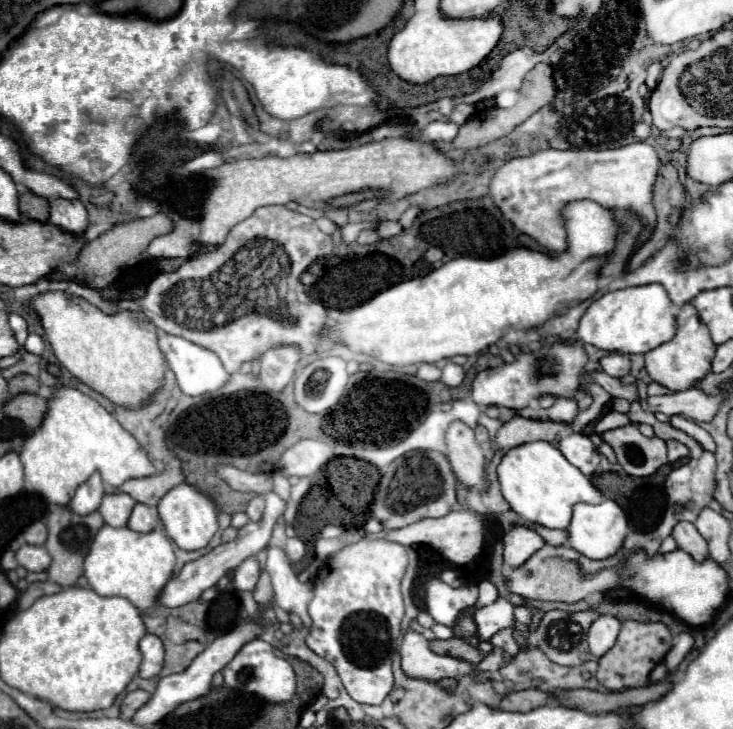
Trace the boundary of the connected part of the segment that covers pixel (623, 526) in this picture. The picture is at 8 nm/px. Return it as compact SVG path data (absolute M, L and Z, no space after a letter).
M606 499L606 501L598 503L598 505L580 503L574 509L568 533L570 533L568 545L572 549L576 549L578 553L584 553L590 559L606 559L606 557L616 555L622 549L624 539L628 535L628 521L624 517L624 511L612 499Z

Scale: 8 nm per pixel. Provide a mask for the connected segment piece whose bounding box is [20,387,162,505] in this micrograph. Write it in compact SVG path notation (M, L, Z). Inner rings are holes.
M62 387L48 401L48 413L36 433L28 437L20 451L26 481L48 503L68 505L78 485L88 481L94 471L100 473L106 487L120 487L128 479L152 477L162 471L140 443L92 397L72 387Z

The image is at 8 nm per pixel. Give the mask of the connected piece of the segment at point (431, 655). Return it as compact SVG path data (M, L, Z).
M408 629L400 647L402 669L406 675L416 679L440 681L444 677L458 677L460 661L448 655L438 655L430 649L424 635Z

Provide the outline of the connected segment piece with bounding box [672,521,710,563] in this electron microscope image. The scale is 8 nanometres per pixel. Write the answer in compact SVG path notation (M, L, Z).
M680 521L680 523L674 527L672 537L676 539L676 543L678 543L678 547L680 547L682 551L686 551L688 555L692 555L694 561L702 563L704 559L710 557L710 553L708 553L708 543L704 541L704 537L700 537L698 529L694 527L694 523Z

